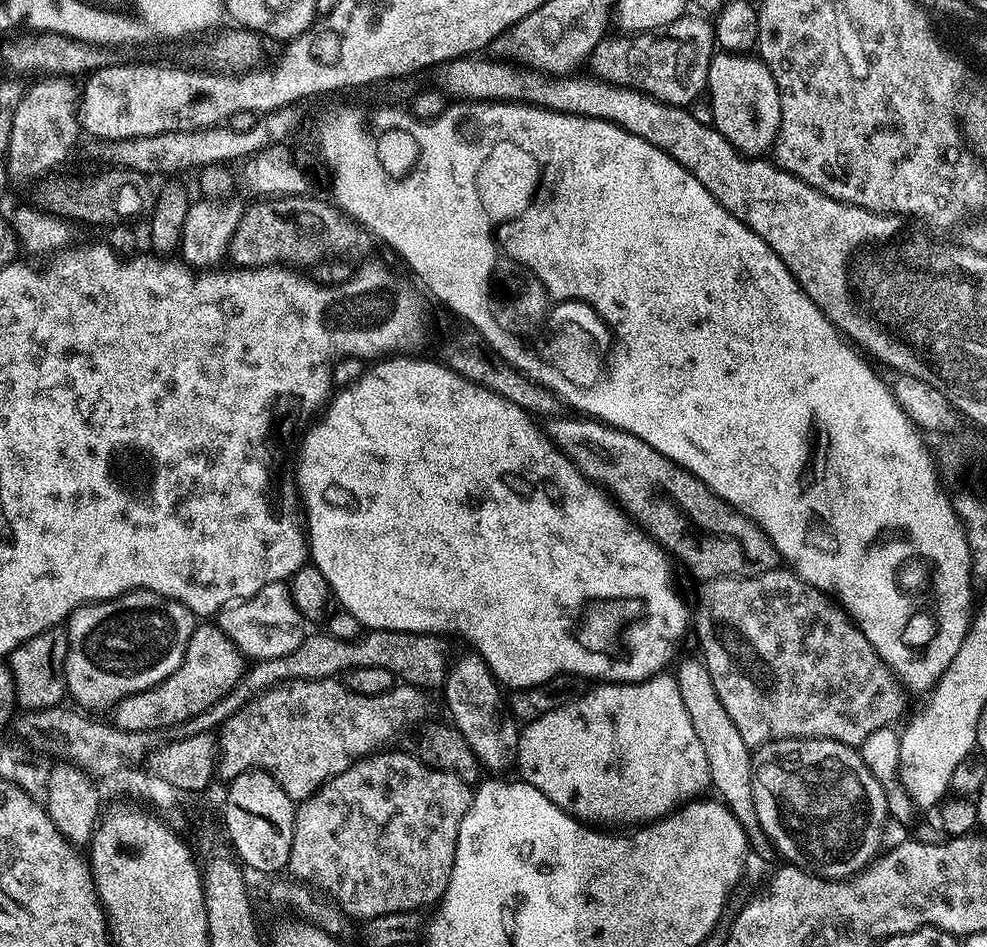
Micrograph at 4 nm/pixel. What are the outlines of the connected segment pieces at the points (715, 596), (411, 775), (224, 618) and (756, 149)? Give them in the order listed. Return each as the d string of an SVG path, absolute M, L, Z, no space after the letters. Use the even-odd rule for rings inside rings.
M784 566L771 568L769 572L757 576L719 576L713 580L703 581L699 587L696 608L694 604L694 632L696 628L696 640L700 643L699 655L706 670L710 670L710 679L714 681L714 690L718 690L718 698L722 698L722 706L726 706L726 714L730 714L734 726L738 726L738 734L742 734L742 742L746 742L749 748L759 749L759 744L772 746L777 740L837 740L843 744L859 746L876 730L891 728L897 723L895 720L905 719L904 707L907 706L908 700L900 696L900 688L902 689L900 677L878 655L866 638L866 634L862 634L862 630L854 623L852 617L828 593L819 592Z
M381 750L373 755L364 757L363 760L349 766L342 774L326 781L313 794L309 800L299 801L296 810L296 825L294 826L294 842L290 846L290 858L287 871L297 876L300 882L307 882L317 889L325 888L331 899L339 904L341 909L349 917L361 916L364 922L372 920L382 914L394 914L395 912L410 912L423 909L423 904L435 905L443 897L448 889L450 874L454 866L454 854L456 853L456 839L458 838L458 826L472 805L473 789L462 778L458 778L449 772L443 772L425 764L415 755L407 756L404 752L392 752L393 750Z
M284 582L262 586L262 590L258 590L258 594L254 594L249 600L241 600L221 608L218 613L218 627L237 650L252 662L282 658L290 654L298 650L306 635L304 615L294 606L288 585Z
M720 50L712 57L709 64L709 76L706 89L706 99L712 108L712 124L720 131L724 137L745 156L753 158L773 147L776 143L776 135L780 129L780 88L774 82L774 74L764 61L752 54L741 54L739 52L729 52Z

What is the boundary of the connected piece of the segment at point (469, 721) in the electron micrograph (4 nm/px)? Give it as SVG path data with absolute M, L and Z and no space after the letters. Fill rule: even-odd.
M469 652L451 661L442 693L452 716L451 723L479 757L485 769L504 770L515 763L519 725L502 698L501 685L489 669L488 664L477 652Z

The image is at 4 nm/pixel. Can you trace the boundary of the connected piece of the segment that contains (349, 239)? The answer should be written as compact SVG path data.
M305 194L303 196L281 196L279 198L264 198L259 202L252 202L256 204L248 204L244 209L244 216L238 222L238 230L234 230L234 238L228 247L228 256L233 265L241 268L267 268L269 266L291 266L296 270L308 270L311 264L316 264L319 260L324 260L327 256L360 256L368 248L369 237L365 235L359 224L355 221L349 220L338 208L331 203L326 204L322 200L311 200L311 195Z

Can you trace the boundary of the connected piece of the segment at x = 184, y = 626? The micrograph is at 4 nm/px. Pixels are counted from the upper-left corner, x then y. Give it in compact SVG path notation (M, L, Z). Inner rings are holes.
M143 590L127 592L126 595L116 596L115 598L113 598L113 600L102 600L95 604L83 604L81 608L75 608L75 610L72 611L71 616L69 616L66 621L66 631L68 633L68 654L66 656L66 670L68 671L68 673L66 674L66 682L68 683L67 695L69 697L73 696L73 698L76 699L78 703L81 704L77 705L79 705L79 707L84 710L92 710L88 708L111 709L119 700L125 700L125 698L127 698L128 696L133 696L134 694L138 694L139 692L145 692L145 690L147 690L148 688L153 688L155 684L157 684L158 682L162 682L170 674L174 674L174 670L178 670L178 666L180 665L180 663L184 661L184 655L186 654L186 646L190 642L190 634L193 632L193 630L196 629L197 623L198 623L197 617L193 616L191 610L189 610L189 608L187 608L186 605L179 604L177 600L168 600L165 598L165 596L160 596L156 592L146 592Z

